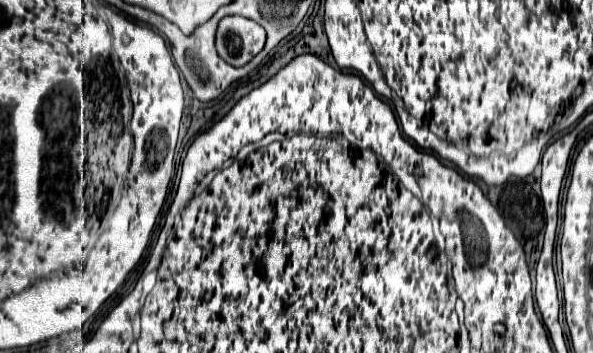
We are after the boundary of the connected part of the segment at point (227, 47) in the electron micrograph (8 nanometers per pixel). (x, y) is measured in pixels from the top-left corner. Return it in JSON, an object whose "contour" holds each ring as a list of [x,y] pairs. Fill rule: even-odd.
{"contour":[[[223,17],[217,33],[215,47],[223,61],[241,67],[251,61],[265,45],[265,29],[245,17]]]}

